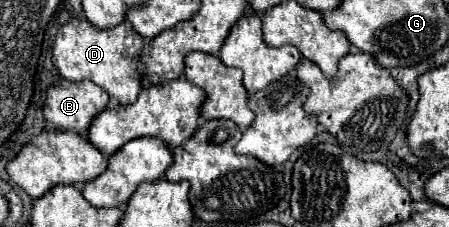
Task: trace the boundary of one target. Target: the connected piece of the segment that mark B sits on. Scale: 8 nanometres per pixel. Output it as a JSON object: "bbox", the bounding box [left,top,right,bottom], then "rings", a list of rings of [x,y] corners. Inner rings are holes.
{"bbox":[44,80,110,132],"rings":[[[90,80],[84,82],[56,82],[48,88],[44,102],[44,116],[50,128],[88,132],[92,120],[108,106],[110,96]]]}

